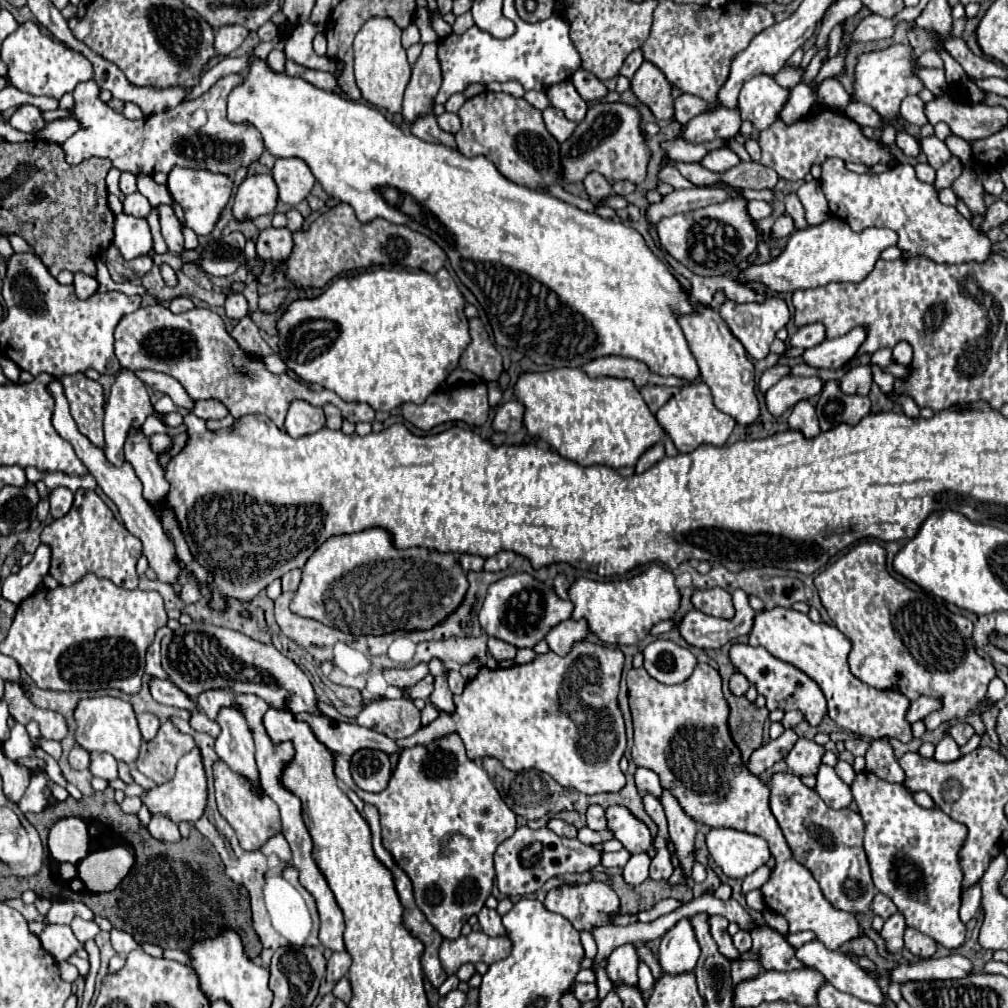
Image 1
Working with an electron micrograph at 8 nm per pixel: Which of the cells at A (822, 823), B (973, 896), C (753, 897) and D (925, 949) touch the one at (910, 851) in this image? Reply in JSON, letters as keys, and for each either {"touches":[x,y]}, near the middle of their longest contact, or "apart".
{"A":{"touches":[865,852]},"B":{"touches":[959,910]},"C":"apart","D":{"touches":[924,934]}}

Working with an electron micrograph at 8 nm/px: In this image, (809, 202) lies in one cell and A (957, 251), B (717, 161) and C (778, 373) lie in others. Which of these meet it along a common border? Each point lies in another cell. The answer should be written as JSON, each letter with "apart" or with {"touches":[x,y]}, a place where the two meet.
{"A":{"touches":[825,197]},"B":"apart","C":"apart"}

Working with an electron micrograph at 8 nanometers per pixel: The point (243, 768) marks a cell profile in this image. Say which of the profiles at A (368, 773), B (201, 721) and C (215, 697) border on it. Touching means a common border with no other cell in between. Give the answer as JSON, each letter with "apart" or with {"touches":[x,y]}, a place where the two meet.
{"A":"apart","B":{"touches":[220,728]},"C":{"touches":[220,708]}}

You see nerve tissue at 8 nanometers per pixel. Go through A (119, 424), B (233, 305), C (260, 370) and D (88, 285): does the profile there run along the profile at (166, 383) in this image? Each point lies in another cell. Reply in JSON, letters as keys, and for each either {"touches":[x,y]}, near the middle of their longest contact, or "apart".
{"A":{"touches":[139,378]},"B":"apart","C":{"touches":[170,376]},"D":"apart"}

